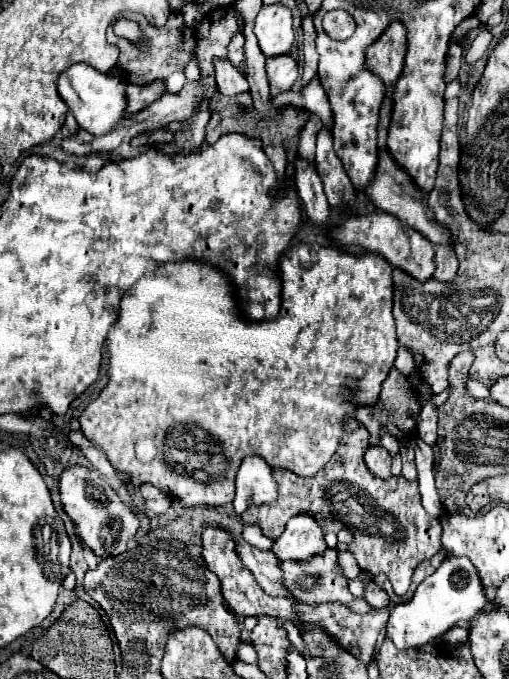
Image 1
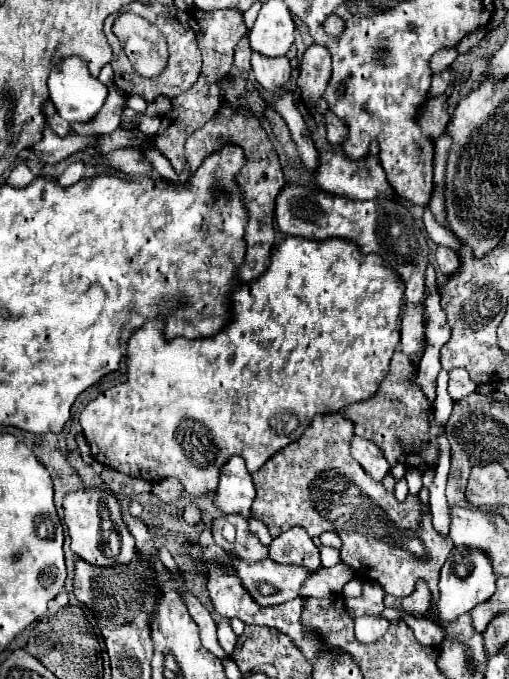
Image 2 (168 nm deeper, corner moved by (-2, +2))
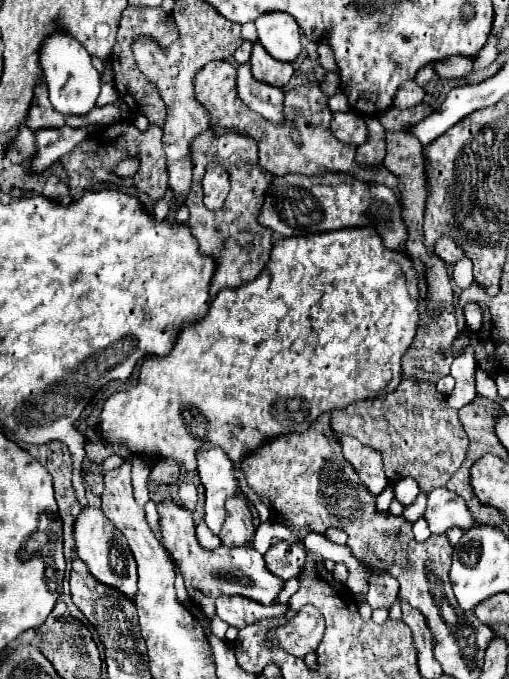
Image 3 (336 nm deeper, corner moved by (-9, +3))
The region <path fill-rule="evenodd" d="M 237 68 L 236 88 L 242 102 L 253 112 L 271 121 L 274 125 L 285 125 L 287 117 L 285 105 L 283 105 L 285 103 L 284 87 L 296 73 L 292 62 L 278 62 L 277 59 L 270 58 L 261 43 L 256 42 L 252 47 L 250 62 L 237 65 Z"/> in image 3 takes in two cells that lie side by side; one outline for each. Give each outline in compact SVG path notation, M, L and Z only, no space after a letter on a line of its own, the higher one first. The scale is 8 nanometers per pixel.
M259 42L252 47L250 70L257 81L278 88L284 88L296 73L292 62L278 62L277 59L270 58Z
M250 62L237 65L237 91L239 98L253 112L274 125L285 125L285 90L257 81L251 74Z

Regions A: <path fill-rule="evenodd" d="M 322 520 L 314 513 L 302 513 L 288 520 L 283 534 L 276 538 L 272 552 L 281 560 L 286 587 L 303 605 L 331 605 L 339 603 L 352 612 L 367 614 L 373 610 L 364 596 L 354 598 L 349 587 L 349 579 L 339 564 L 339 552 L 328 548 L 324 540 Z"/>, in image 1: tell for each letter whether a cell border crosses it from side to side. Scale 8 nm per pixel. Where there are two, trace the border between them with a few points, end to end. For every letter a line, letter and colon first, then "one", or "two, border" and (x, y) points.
A: two, border (327, 547), (323, 552), (307, 559), (299, 561), (284, 560), (282, 562)

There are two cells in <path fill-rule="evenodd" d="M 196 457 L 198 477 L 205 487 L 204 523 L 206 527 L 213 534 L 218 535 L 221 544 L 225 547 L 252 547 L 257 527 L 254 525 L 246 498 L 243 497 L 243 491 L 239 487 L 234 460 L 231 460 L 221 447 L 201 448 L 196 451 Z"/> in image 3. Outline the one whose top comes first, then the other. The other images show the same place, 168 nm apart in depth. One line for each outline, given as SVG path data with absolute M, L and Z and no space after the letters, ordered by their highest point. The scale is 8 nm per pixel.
M221 447L196 451L198 477L204 488L206 527L218 535L226 518L225 502L230 496L241 495L234 460Z
M236 495L225 502L226 518L218 536L225 547L252 547L257 527L245 499Z

